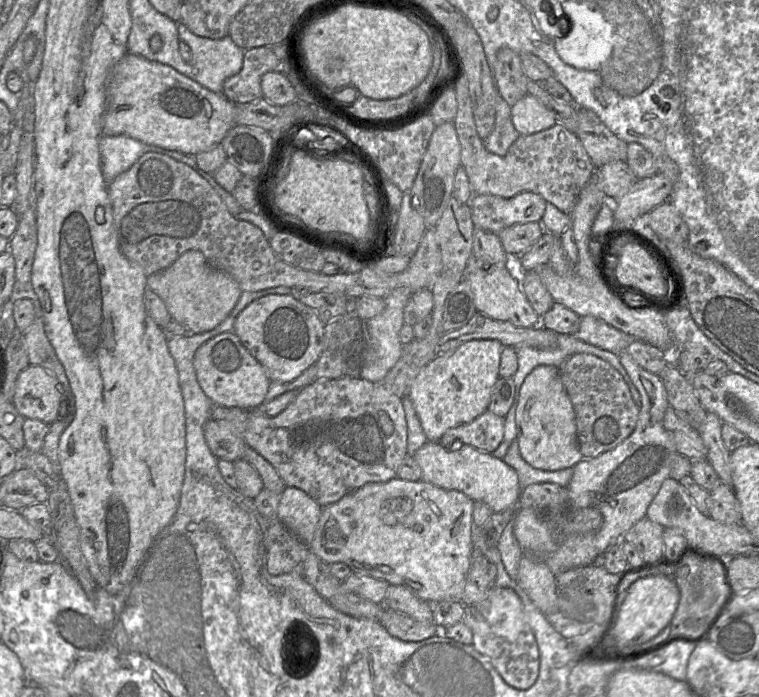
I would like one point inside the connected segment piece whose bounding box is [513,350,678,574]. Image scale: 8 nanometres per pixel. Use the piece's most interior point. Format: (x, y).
(607, 495)

